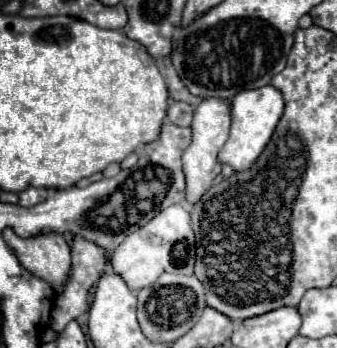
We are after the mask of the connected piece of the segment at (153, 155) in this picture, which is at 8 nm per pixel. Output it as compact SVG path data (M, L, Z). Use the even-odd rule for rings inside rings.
M164 123L160 131L160 139L148 145L140 145L138 167L146 165L162 165L172 173L172 187L166 193L166 199L158 209L170 207L174 203L182 203L184 199L184 173L182 173L182 153L190 145L192 131L190 127L180 127L174 123Z

